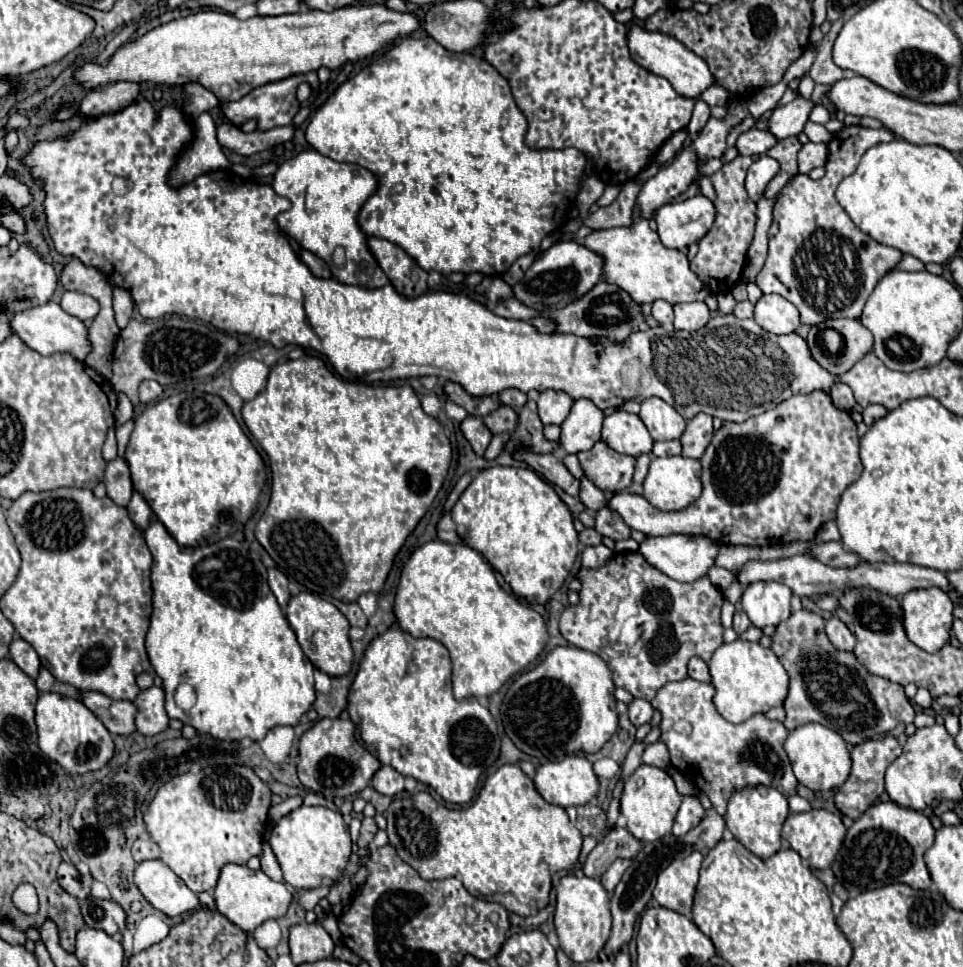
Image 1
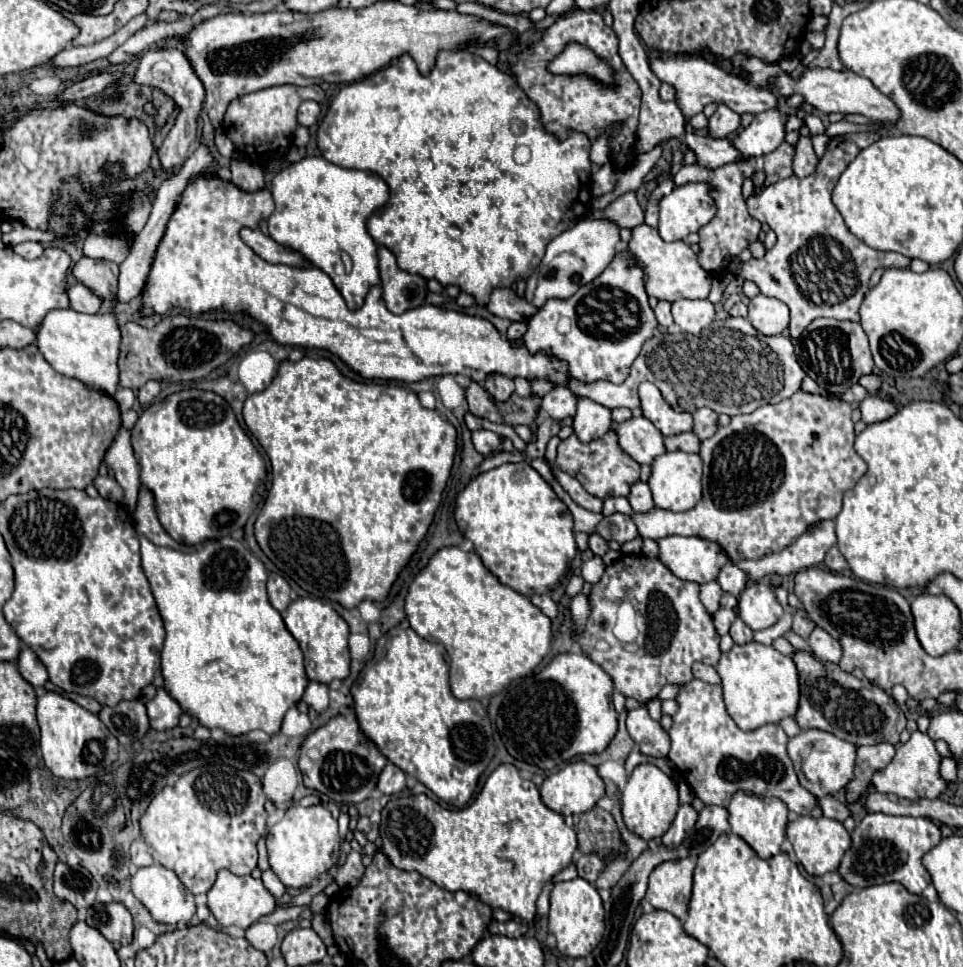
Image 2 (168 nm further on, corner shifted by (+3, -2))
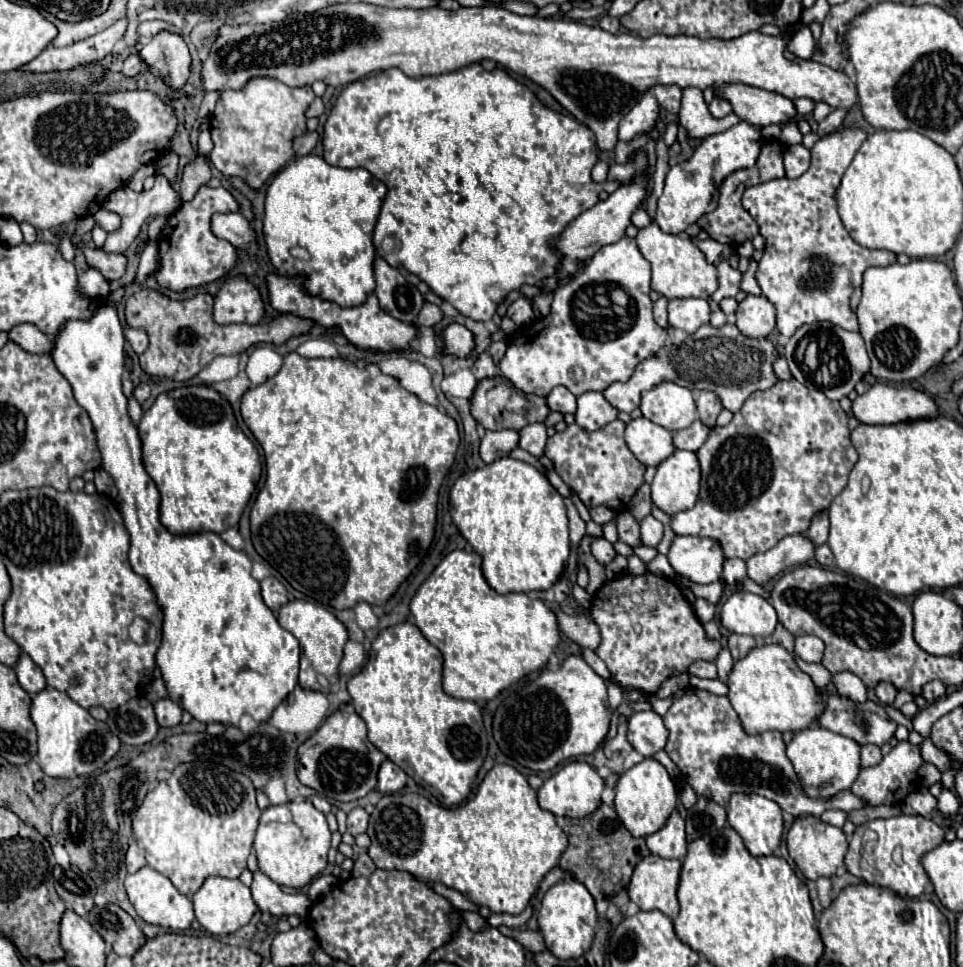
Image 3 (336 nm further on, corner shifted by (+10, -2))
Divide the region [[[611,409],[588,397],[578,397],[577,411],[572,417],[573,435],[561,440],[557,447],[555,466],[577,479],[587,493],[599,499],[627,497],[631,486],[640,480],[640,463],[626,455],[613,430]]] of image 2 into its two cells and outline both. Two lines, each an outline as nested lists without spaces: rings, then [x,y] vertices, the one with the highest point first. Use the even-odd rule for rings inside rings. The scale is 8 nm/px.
[[[578,397],[577,411],[572,417],[572,429],[582,443],[605,435],[614,426],[611,409],[588,397]]]
[[[609,429],[605,435],[582,443],[573,432],[573,435],[560,441],[557,447],[557,459],[555,466],[577,479],[587,493],[599,499],[608,497],[627,497],[630,495],[631,486],[640,480],[640,463],[626,455],[622,447],[619,446],[616,431]]]

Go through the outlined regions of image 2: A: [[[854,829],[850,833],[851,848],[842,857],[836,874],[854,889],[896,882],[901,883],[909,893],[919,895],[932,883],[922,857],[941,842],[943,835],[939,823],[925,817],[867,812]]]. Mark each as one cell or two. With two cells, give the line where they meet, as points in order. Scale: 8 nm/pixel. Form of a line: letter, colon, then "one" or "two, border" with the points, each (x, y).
A: one

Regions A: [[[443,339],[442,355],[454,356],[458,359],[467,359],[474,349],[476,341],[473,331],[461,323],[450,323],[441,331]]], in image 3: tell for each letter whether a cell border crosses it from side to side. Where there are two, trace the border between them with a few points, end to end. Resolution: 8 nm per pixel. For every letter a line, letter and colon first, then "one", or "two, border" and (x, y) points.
A: one

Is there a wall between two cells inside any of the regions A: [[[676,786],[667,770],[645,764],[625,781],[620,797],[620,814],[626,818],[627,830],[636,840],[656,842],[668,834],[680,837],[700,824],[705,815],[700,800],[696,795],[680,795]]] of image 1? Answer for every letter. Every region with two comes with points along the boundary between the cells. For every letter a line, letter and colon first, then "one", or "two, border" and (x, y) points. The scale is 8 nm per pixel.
A: two, border (683, 796), (673, 820), (671, 833)

